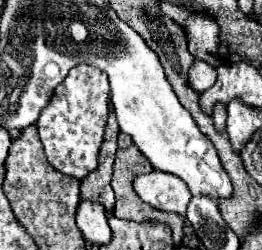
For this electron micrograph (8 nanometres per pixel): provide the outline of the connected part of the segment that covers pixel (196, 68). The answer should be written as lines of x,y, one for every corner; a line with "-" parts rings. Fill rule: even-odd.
194,59
192,67
188,69
188,87
192,87
196,93
202,93
214,83
216,83
216,69
210,63
204,63
202,59

